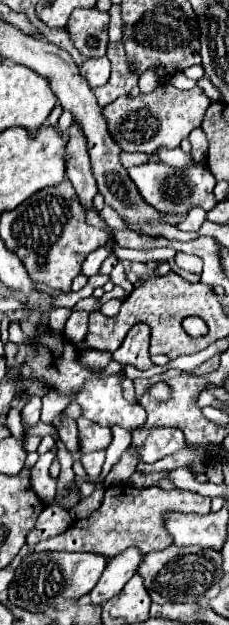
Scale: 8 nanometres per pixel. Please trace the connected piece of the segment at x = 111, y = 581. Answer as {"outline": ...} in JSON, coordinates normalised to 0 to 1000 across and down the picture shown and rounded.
{"outline":[[[585,878],[541,882],[533,888],[515,888],[515,894],[480,894],[463,901],[463,910],[454,910],[437,930],[419,933],[419,939],[393,949],[402,968],[445,968],[472,958],[524,952],[541,933],[568,930],[568,923],[585,920],[585,907],[603,907],[603,894],[620,894],[620,885],[603,885]]]}

